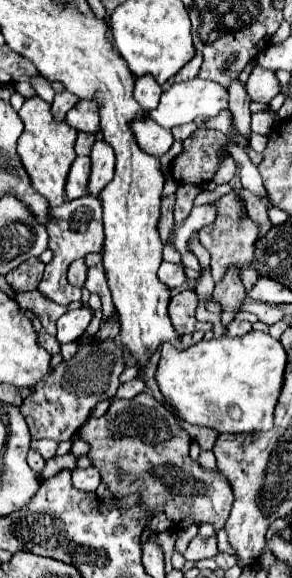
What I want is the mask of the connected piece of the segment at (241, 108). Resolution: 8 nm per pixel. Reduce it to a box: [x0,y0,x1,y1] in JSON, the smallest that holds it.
[227,77,251,137]

